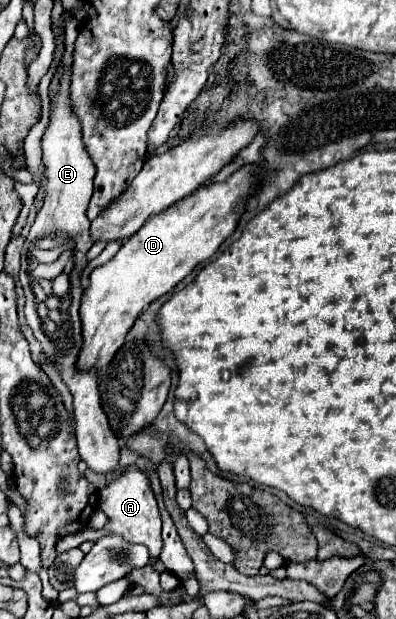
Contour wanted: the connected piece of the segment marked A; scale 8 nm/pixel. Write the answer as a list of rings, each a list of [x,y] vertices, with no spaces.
[[[129,467],[127,473],[119,475],[111,485],[101,489],[99,491],[99,509],[109,517],[107,525],[99,530],[87,526],[84,528],[85,530],[61,538],[55,547],[58,554],[79,547],[85,541],[97,541],[105,535],[121,535],[127,543],[145,545],[149,549],[151,559],[159,557],[159,553],[163,549],[161,515],[159,515],[159,507],[157,507],[153,491],[151,491],[149,479],[145,477],[143,471],[139,471],[137,467]]]

